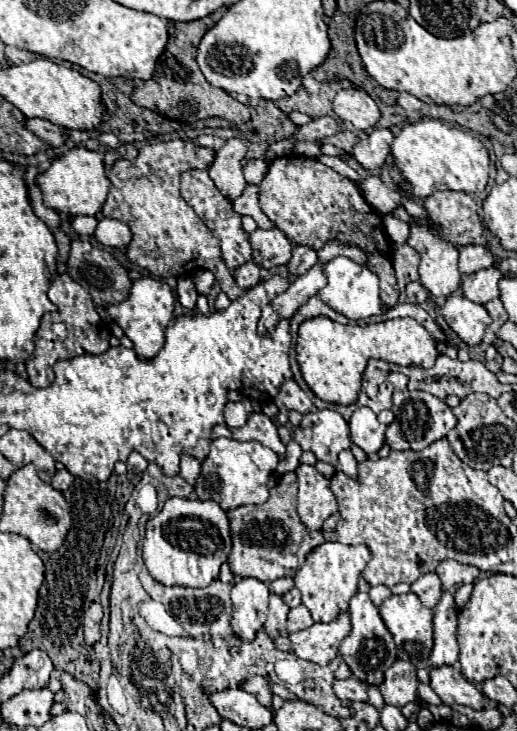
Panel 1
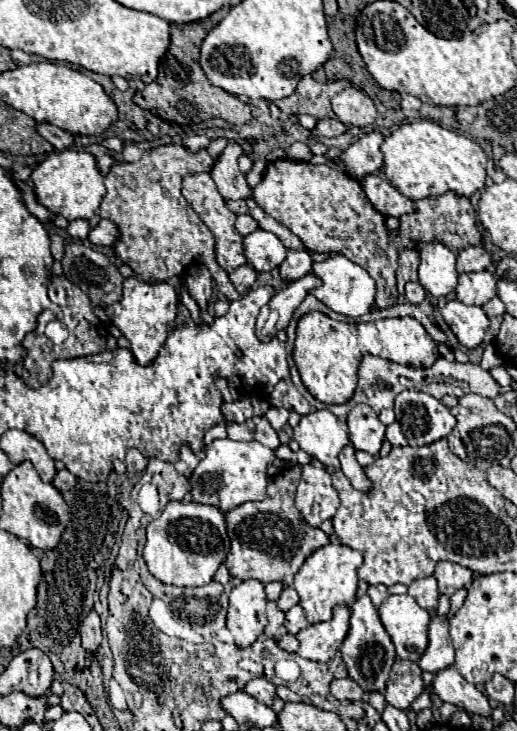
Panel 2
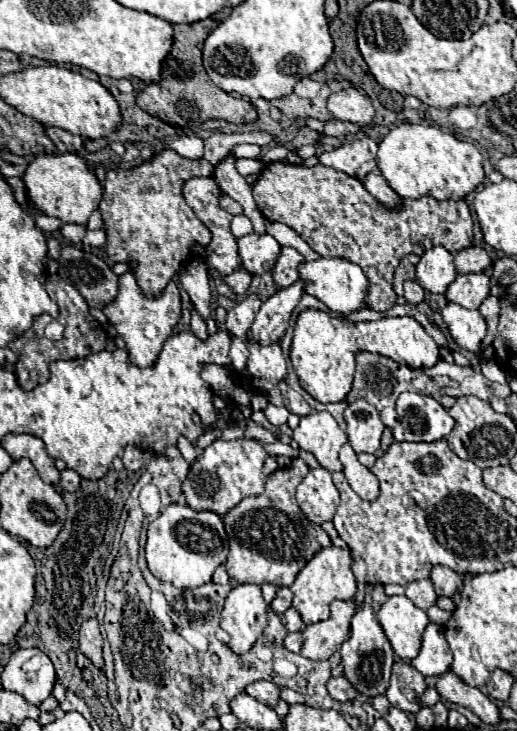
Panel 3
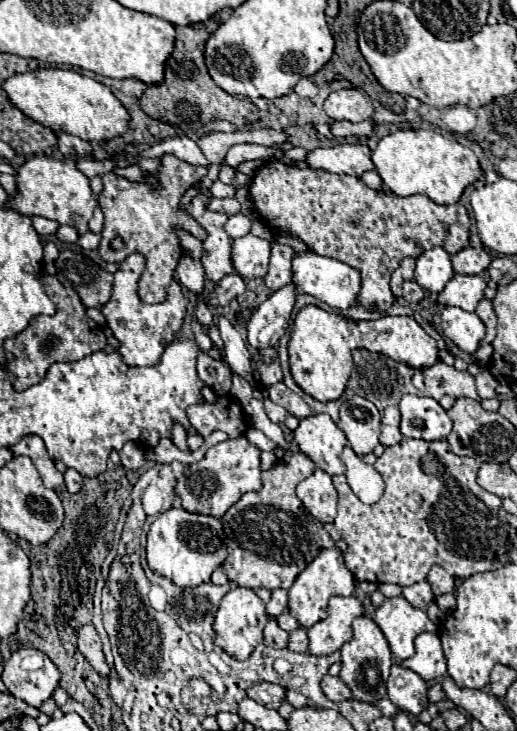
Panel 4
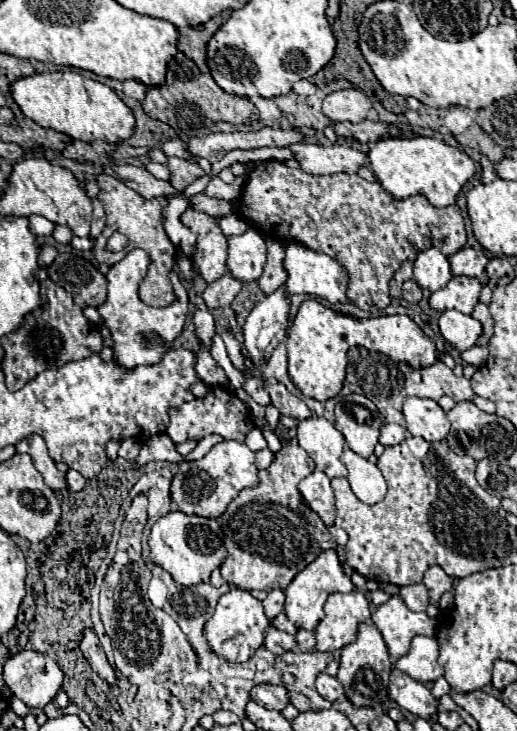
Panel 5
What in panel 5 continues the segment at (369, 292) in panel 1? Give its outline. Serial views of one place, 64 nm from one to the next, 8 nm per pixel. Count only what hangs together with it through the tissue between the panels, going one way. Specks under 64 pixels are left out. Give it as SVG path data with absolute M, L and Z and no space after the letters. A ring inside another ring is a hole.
M284 242L284 270L288 274L288 278L282 286L286 290L286 294L310 294L310 296L326 298L332 304L348 302L348 298L346 298L346 284L348 284L346 270L330 256L326 256L322 252L314 252L298 242Z

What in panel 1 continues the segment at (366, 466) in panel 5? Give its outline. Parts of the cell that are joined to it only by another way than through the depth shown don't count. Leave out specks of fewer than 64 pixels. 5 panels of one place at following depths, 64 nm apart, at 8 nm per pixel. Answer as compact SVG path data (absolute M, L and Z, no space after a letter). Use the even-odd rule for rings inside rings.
M350 450L340 452L340 470L342 470L346 476L358 480L358 462L356 462L356 458L352 456Z

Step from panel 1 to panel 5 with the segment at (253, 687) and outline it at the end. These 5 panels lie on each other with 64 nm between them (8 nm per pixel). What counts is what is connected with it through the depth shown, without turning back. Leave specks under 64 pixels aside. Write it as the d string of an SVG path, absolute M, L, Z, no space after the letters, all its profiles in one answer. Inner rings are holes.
M260 684L254 686L250 692L252 700L264 708L272 710L284 710L290 704L290 692L284 686L272 686L272 684Z

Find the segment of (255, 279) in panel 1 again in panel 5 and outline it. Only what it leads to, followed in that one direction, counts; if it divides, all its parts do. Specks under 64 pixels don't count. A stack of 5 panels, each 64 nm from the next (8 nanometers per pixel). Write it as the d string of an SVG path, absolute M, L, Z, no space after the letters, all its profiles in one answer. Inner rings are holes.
M226 274L220 280L210 282L208 288L204 290L202 298L208 308L224 308L224 306L230 306L230 302L240 292L240 288L242 288L242 282L238 282L230 274Z

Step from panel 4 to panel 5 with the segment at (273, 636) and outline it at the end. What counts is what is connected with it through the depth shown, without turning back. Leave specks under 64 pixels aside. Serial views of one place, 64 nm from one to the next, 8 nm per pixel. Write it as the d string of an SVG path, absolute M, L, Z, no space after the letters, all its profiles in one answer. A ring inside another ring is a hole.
M270 626L270 628L266 630L264 646L266 646L270 652L274 652L276 656L280 656L280 654L284 654L284 652L290 652L290 650L296 646L296 640L294 640L294 636L290 636L290 634L286 634L286 632L280 632L280 630L276 630L274 626Z

